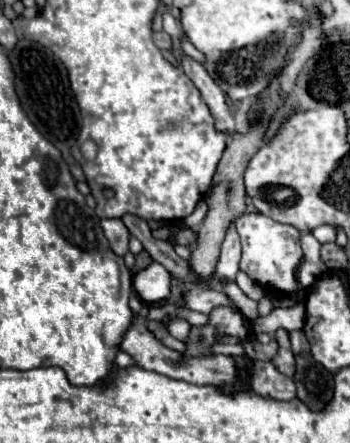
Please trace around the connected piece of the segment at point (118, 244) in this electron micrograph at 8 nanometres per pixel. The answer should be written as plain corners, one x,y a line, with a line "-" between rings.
101,219
101,227
105,231
105,237
109,239
113,253
123,257
129,251
127,245
129,245
129,237
131,237
127,227
123,225
123,221
121,219

